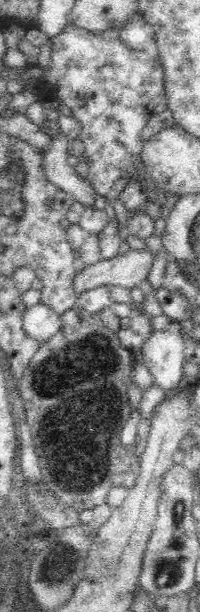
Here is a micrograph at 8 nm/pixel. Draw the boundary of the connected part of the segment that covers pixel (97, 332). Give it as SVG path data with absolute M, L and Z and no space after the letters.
M76 304L60 313L59 322L60 330L34 352L24 370L25 376L20 377L17 394L21 396L27 414L25 428L33 428L33 440L37 440L37 452L41 452L39 464L46 486L59 502L81 513L105 503L111 488L133 488L138 478L142 456L137 456L137 440L131 446L119 442L121 428L134 410L130 400L89 400L97 398L95 394L99 394L99 398L129 398L127 382L132 378L131 370L137 360L132 350L121 345L118 335L105 328L101 311L87 312Z

